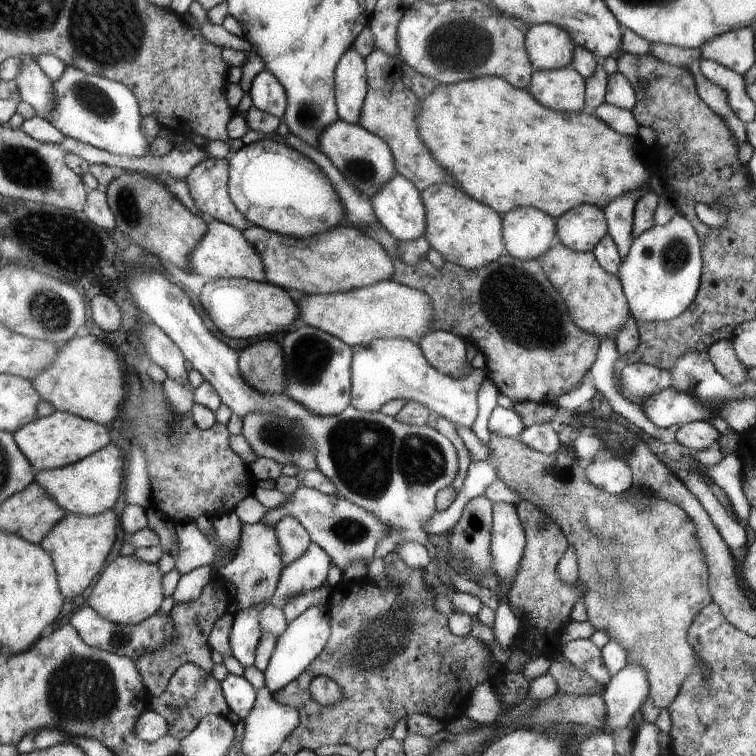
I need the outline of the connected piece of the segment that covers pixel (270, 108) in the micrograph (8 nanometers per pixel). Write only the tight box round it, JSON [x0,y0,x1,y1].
[248,70,287,118]

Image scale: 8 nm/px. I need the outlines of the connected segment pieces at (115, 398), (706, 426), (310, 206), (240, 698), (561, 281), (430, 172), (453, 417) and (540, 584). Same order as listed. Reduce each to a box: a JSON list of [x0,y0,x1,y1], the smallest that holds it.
[[31,335,124,424],[676,421,720,451],[228,139,346,237],[221,674,257,720],[538,240,631,339],[357,49,459,192],[351,337,487,428],[503,501,587,673]]

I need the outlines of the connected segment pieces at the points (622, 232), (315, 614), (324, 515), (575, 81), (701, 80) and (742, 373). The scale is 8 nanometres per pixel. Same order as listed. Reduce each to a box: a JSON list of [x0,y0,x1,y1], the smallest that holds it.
[[603,185,650,263],[263,604,330,694],[261,486,390,572],[528,66,587,111],[689,62,746,145],[708,340,748,385]]

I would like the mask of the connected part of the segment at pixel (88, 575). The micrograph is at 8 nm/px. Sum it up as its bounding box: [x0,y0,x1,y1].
[40,510,118,598]

